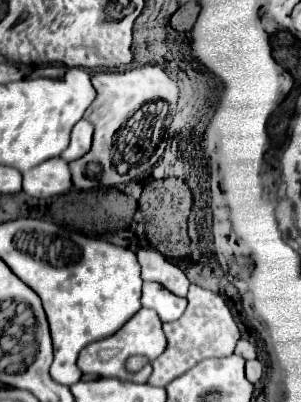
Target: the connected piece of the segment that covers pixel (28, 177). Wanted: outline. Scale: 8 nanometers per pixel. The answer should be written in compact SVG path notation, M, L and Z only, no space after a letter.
M54 157L24 173L24 193L36 199L50 199L72 189L70 167L64 159Z

